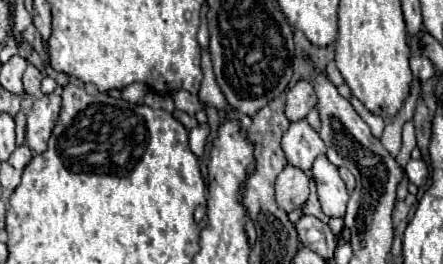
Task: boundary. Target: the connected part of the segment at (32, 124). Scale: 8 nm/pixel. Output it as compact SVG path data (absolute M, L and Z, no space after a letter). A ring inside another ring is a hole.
M58 93L34 97L34 107L28 113L26 125L26 143L34 153L44 153L46 143L58 123L62 109L62 99Z

